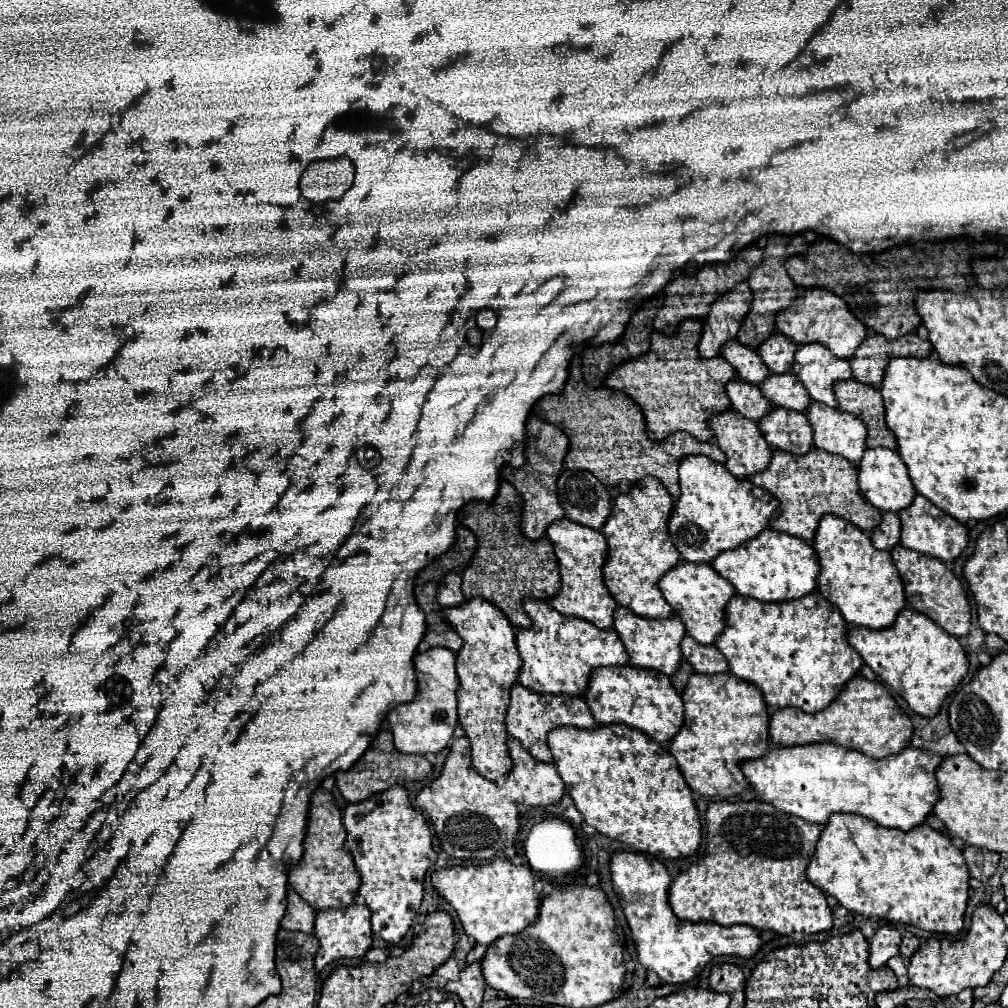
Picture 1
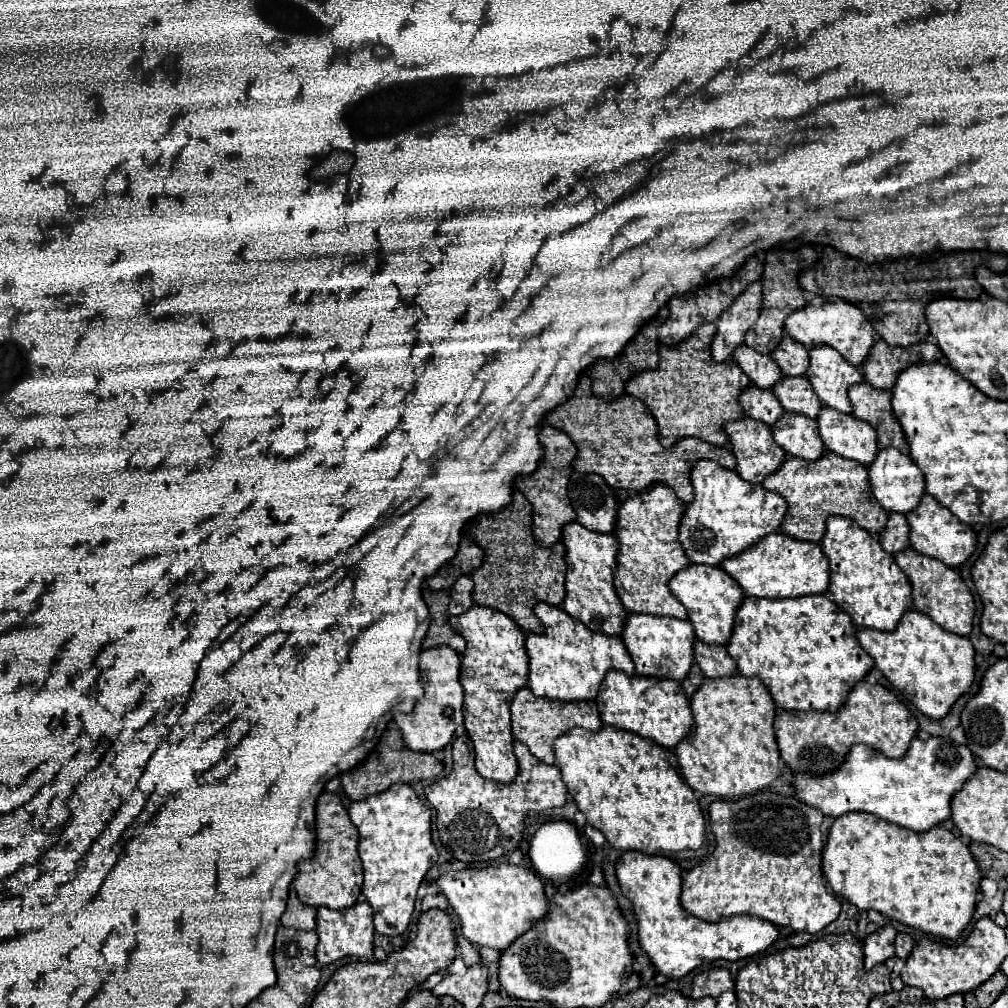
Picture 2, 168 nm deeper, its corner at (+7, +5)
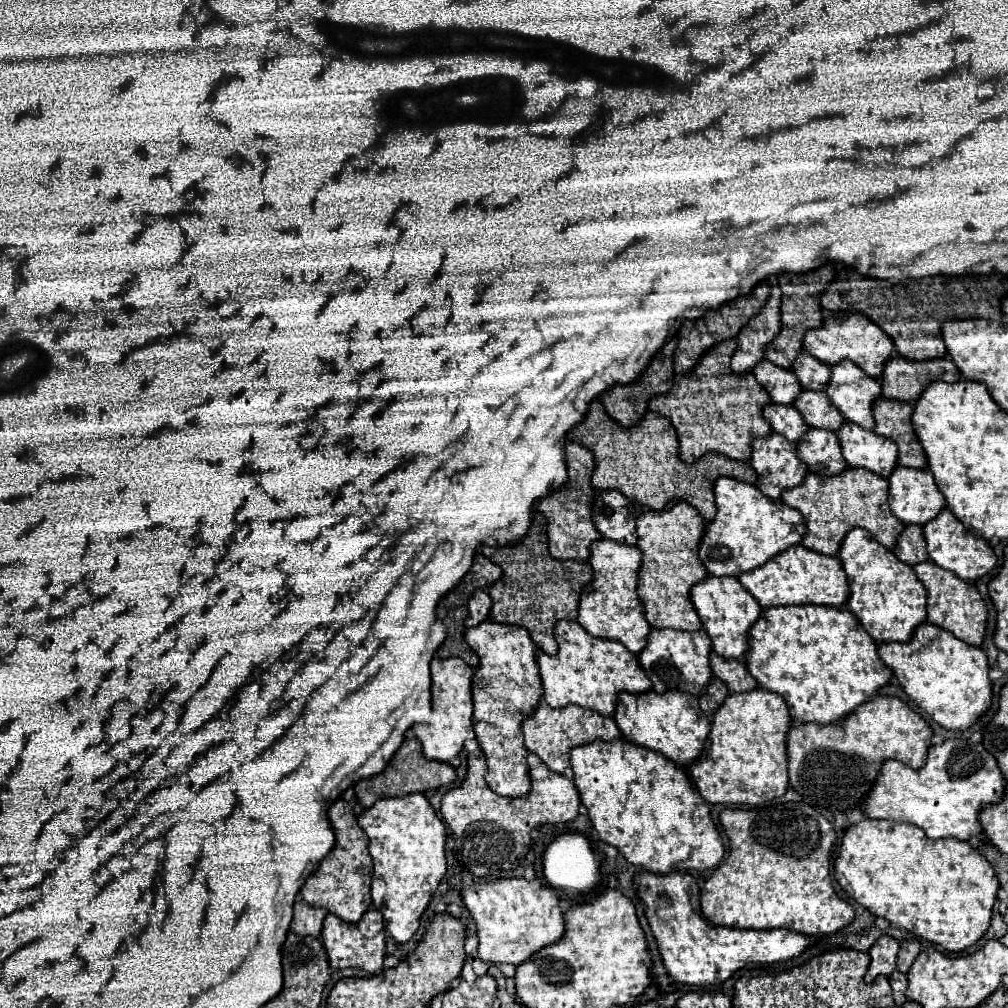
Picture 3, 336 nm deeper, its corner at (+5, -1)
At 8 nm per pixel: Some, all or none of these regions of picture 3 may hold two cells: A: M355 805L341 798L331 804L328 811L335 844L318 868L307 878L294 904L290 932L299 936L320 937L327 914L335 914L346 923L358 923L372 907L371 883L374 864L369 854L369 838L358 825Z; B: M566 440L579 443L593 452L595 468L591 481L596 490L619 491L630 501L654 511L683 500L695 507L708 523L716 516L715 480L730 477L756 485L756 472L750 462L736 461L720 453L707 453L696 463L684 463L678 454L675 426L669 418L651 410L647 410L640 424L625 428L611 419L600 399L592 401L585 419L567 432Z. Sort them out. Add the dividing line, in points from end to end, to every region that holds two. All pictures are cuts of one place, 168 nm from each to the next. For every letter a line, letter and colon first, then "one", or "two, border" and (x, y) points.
A: two, border (299, 897), (313, 906), (322, 907), (328, 913)
B: one

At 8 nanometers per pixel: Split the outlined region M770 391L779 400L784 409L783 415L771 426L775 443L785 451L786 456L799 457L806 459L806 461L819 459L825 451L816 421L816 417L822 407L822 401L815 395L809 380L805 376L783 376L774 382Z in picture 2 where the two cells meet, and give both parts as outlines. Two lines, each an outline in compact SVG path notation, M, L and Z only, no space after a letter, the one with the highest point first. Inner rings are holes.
M783 376L774 382L770 391L783 406L784 412L799 413L816 419L822 401L815 395L805 376Z
M784 412L771 426L771 431L773 440L785 451L786 456L815 461L825 451L816 419L806 415Z

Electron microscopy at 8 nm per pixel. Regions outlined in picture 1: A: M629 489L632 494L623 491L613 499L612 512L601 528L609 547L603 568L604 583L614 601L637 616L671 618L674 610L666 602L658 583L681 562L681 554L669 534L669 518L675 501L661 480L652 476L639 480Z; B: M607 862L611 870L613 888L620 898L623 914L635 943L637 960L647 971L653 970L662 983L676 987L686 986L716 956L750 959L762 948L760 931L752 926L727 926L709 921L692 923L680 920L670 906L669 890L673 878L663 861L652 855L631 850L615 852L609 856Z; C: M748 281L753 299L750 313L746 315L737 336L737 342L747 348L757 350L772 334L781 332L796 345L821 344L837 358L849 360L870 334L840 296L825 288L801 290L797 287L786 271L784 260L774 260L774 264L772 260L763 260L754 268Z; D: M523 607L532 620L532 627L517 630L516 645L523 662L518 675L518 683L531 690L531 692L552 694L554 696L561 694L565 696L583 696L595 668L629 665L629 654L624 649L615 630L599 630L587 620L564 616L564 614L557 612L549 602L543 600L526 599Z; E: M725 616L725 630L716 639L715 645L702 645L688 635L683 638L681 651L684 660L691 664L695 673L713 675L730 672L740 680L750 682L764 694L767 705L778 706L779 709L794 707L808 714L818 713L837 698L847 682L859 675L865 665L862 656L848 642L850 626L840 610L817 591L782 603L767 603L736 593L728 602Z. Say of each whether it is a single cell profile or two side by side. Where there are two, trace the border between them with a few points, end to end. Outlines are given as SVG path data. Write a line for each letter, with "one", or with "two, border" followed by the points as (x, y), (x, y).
A: one
B: one
C: two, border (802, 290), (791, 305), (783, 309), (775, 317), (775, 328), (777, 331)
D: one
E: two, border (715, 645), (727, 661), (729, 671)

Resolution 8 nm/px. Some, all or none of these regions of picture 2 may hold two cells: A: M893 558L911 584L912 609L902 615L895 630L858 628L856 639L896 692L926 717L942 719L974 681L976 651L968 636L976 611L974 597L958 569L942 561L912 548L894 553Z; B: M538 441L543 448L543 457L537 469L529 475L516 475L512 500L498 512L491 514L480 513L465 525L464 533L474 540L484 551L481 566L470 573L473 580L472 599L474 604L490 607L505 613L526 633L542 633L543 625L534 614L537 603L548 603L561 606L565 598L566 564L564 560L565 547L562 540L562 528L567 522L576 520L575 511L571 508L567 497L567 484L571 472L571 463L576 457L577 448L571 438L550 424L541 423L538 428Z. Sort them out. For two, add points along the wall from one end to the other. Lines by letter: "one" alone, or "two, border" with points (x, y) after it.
A: two, border (912, 608), (924, 612), (946, 630), (967, 636)
B: two, border (514, 487), (531, 505), (532, 536), (544, 546), (560, 541)

